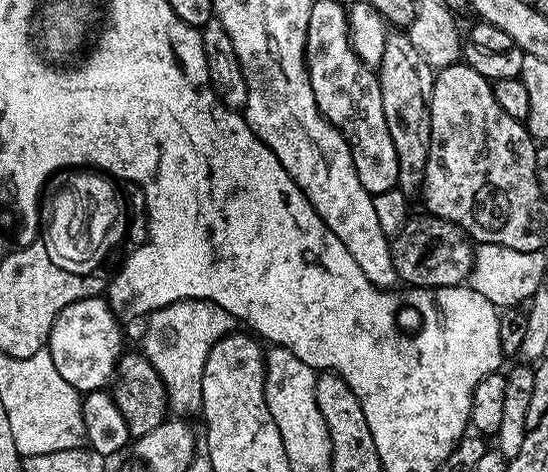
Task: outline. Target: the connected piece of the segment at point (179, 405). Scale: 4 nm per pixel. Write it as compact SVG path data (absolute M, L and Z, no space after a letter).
M180 300L149 313L144 324L145 337L142 338L140 347L151 366L155 366L155 370L159 370L163 378L170 409L181 418L188 417L188 412L200 413L203 366L207 366L207 354L211 354L215 342L234 331L233 316L210 300Z

